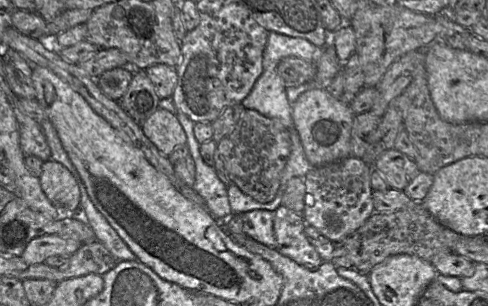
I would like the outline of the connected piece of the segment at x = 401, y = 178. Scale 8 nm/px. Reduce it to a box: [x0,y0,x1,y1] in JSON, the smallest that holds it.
[373,148,420,190]

